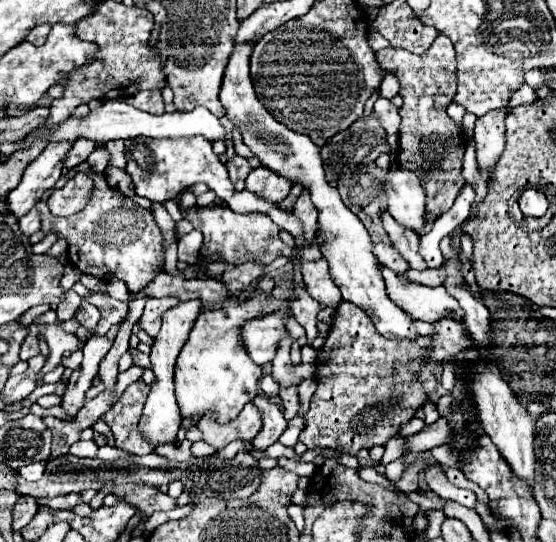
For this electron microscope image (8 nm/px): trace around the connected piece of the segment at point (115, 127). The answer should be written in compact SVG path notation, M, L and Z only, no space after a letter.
M106 101L98 109L90 109L90 113L84 119L68 117L66 123L58 125L58 129L52 129L50 137L46 137L46 143L50 141L78 141L78 139L90 139L96 145L104 145L112 139L134 139L134 137L192 137L202 135L208 141L214 139L226 139L224 129L220 121L208 113L206 107L196 107L190 113L164 113L164 115L150 115L144 111L134 109L126 101Z

